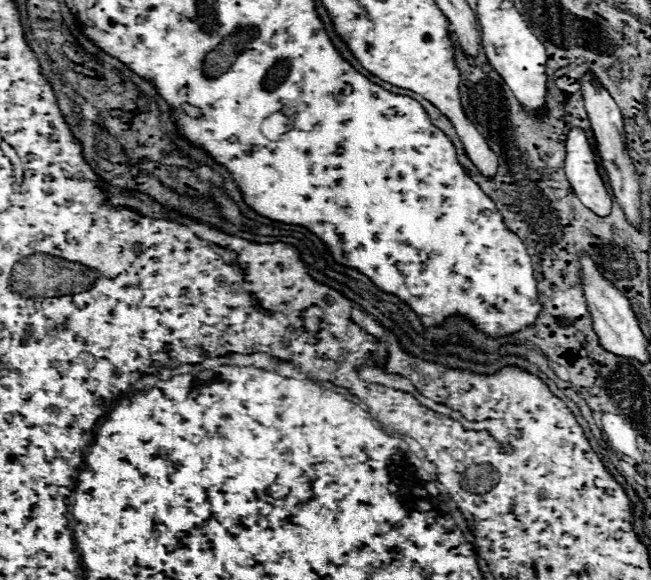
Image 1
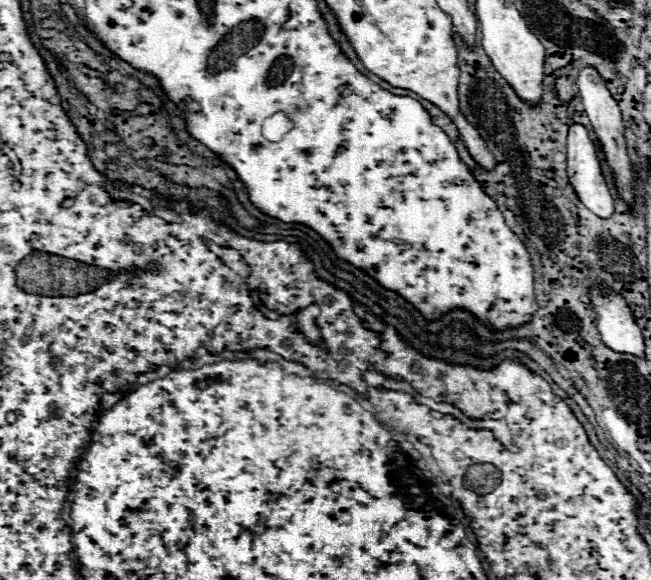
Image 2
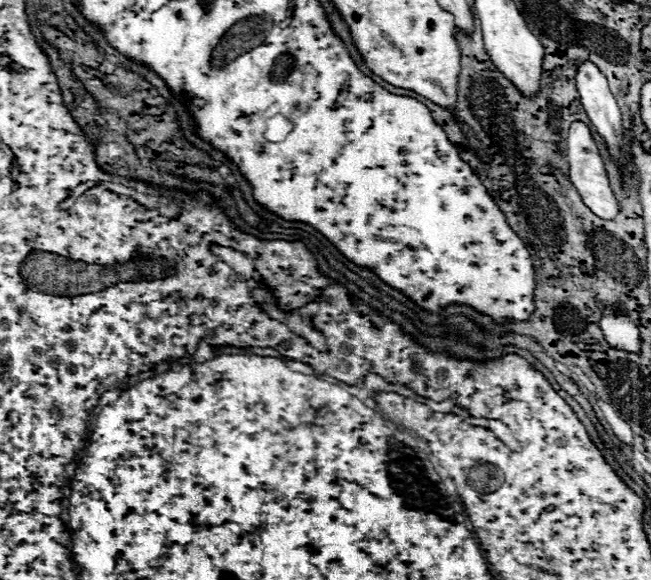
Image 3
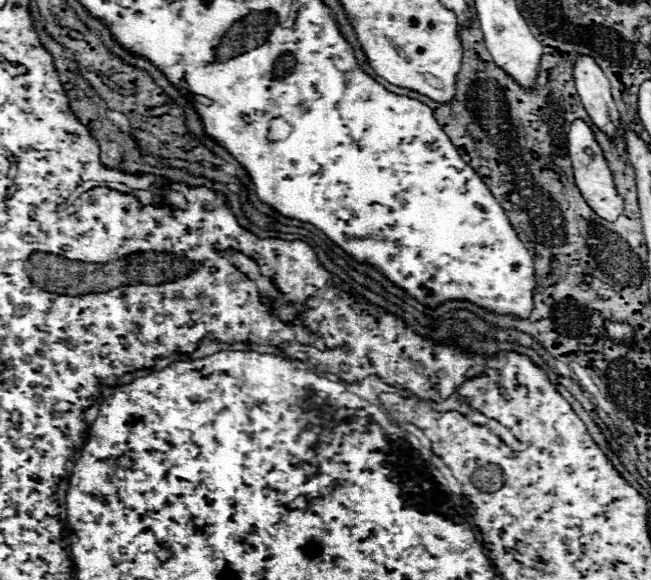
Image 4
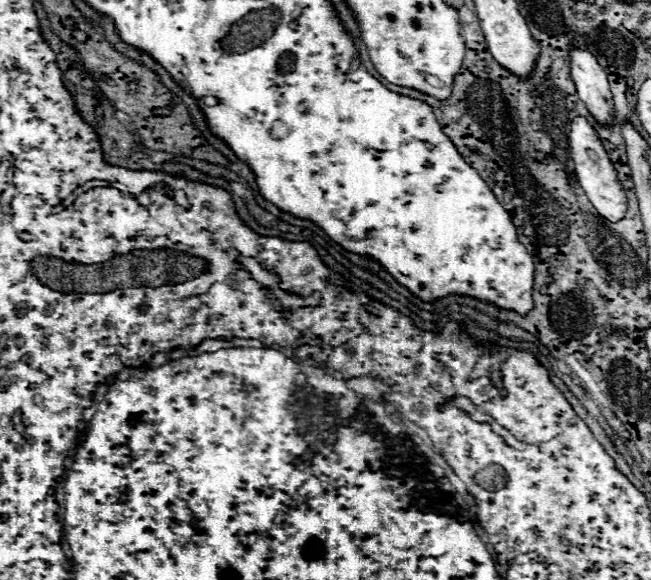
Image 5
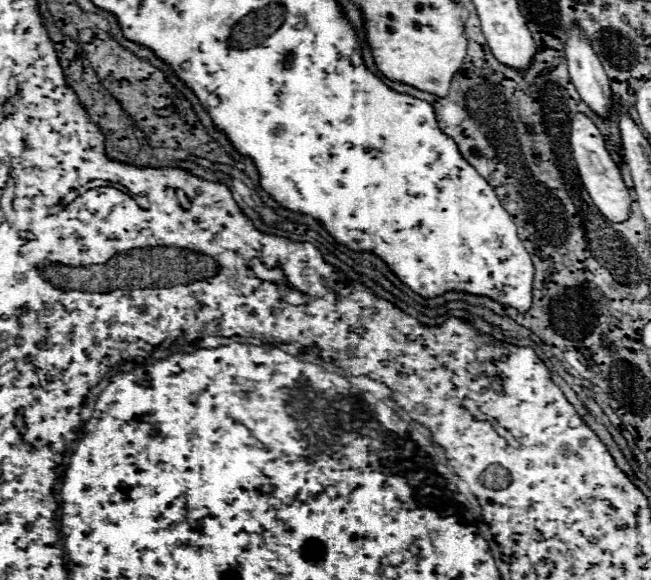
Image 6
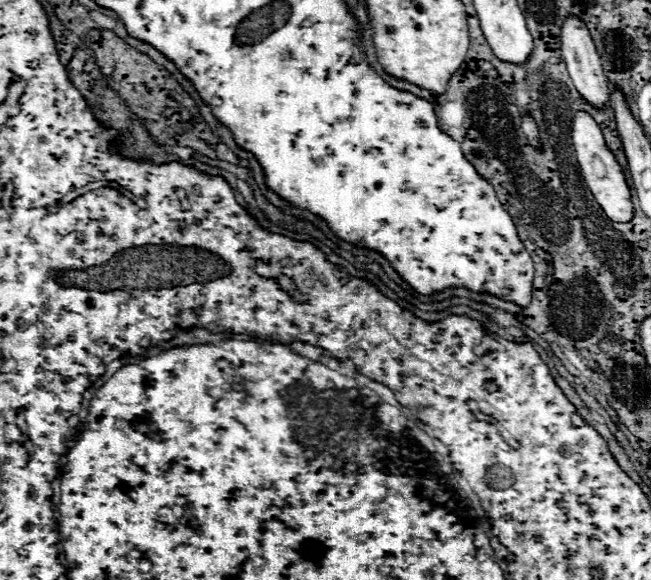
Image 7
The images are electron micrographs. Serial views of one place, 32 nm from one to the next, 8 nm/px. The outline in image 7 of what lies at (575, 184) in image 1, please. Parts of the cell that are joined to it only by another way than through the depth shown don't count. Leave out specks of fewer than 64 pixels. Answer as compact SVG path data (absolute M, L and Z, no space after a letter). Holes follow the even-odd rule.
M576 112L572 122L572 144L576 150L576 160L580 164L582 176L586 180L586 186L590 188L594 200L600 204L600 208L606 212L606 216L614 222L628 222L634 216L632 208L632 196L630 186L624 180L624 172L620 164L614 160L614 154L608 150L602 130L598 128L596 120L586 112Z

